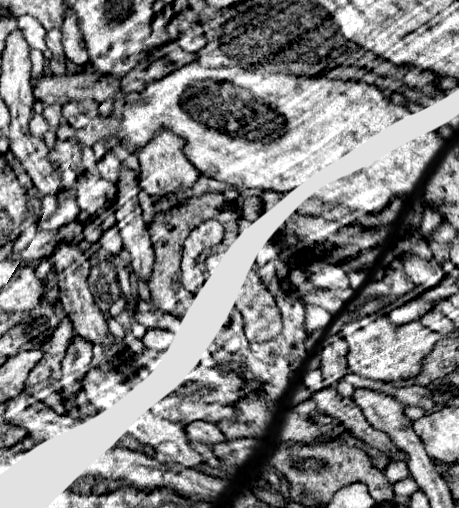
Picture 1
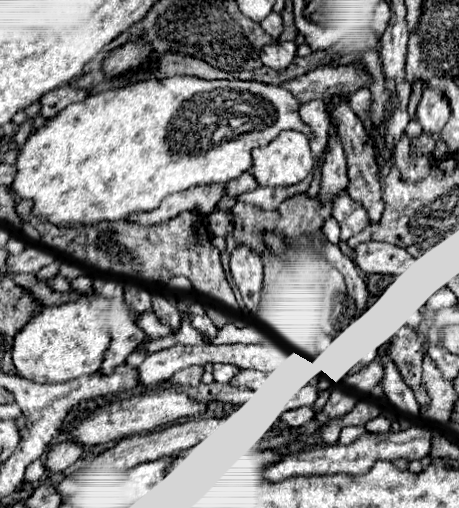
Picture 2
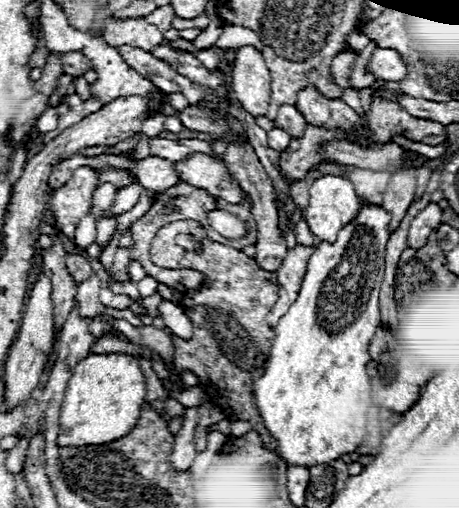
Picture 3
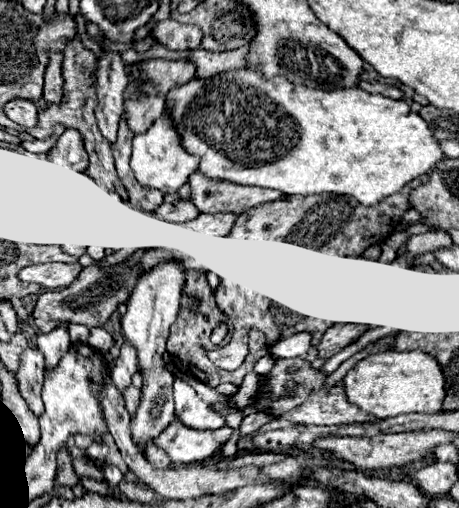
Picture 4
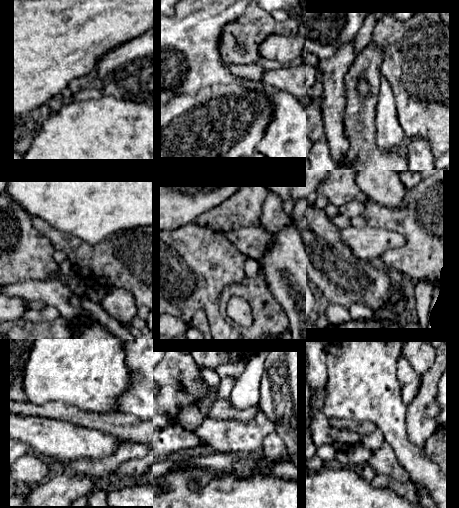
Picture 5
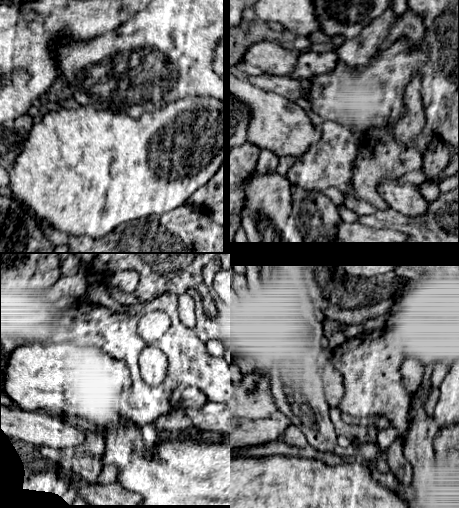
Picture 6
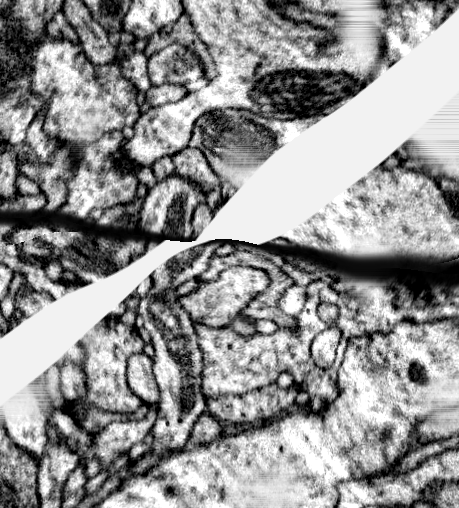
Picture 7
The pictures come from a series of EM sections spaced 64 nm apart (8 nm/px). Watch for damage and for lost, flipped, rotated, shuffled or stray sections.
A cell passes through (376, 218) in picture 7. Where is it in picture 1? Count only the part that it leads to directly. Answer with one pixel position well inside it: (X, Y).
(272, 133)

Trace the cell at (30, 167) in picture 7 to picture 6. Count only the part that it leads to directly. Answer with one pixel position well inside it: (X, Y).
(378, 159)

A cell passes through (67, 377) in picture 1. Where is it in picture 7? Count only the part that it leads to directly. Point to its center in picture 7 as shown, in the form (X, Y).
(74, 487)

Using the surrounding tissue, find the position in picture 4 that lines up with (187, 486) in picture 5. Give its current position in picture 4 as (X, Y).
(253, 479)

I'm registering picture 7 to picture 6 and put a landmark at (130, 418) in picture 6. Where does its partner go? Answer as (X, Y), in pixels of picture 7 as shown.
(341, 401)

